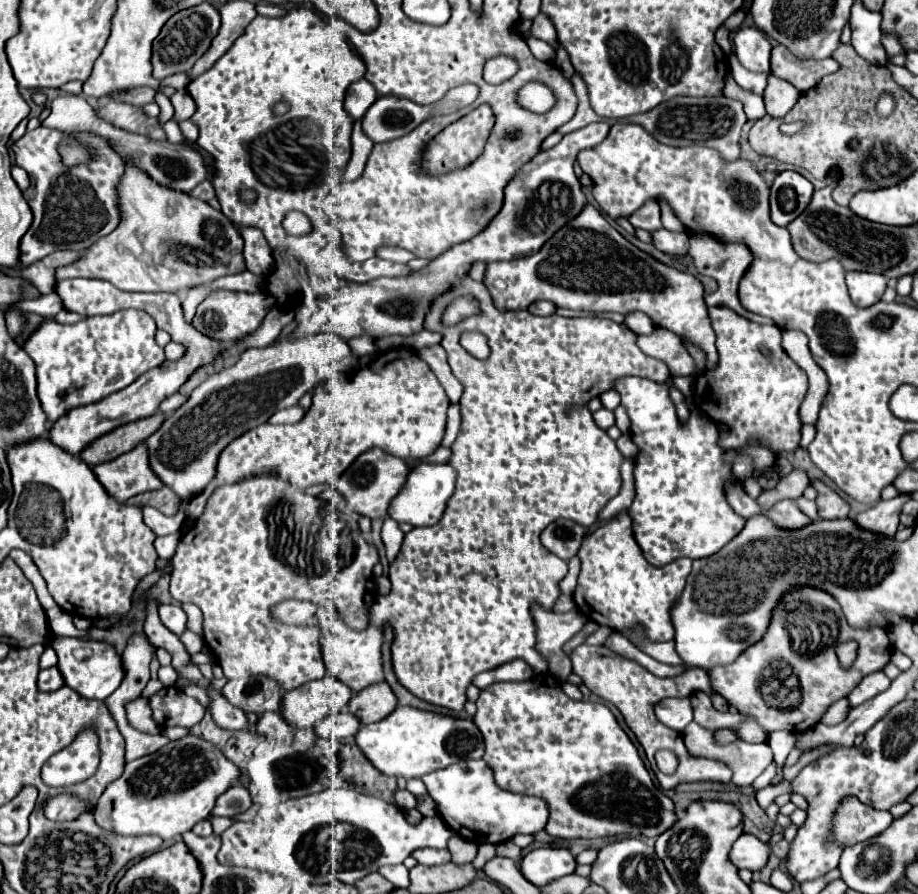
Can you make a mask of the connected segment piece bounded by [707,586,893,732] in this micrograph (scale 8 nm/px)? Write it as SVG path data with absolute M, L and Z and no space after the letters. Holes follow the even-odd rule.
M801 586L799 590L791 590L775 606L771 626L755 646L749 646L727 666L707 668L707 674L711 678L711 690L727 698L739 712L757 718L765 730L789 728L791 732L803 732L807 726L817 724L834 702L849 696L863 676L885 668L891 652L893 646L881 626L855 630L847 624L839 602L831 594ZM845 640L859 642L859 656L849 670L839 666L835 654L835 646Z

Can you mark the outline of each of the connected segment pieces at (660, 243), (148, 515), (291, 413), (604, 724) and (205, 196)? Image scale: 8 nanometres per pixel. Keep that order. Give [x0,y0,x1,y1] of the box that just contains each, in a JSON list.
[[651,228,689,254],[141,506,185,536],[269,406,303,424],[475,674,677,838],[191,182,219,208]]

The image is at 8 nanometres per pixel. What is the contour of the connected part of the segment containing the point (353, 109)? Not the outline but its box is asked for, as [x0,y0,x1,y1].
[345,80,377,118]

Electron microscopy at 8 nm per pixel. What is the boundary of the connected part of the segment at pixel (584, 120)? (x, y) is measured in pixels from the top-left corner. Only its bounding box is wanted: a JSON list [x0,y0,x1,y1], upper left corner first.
[569,73,603,130]

